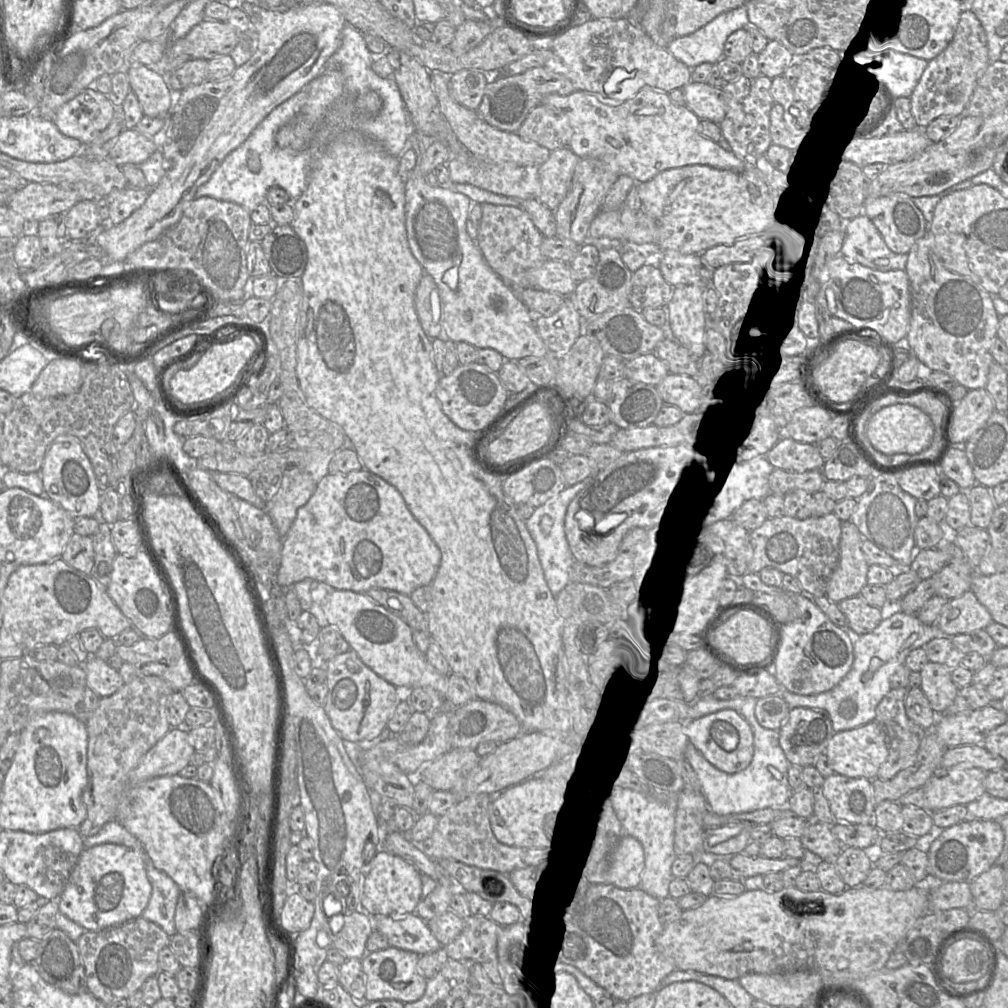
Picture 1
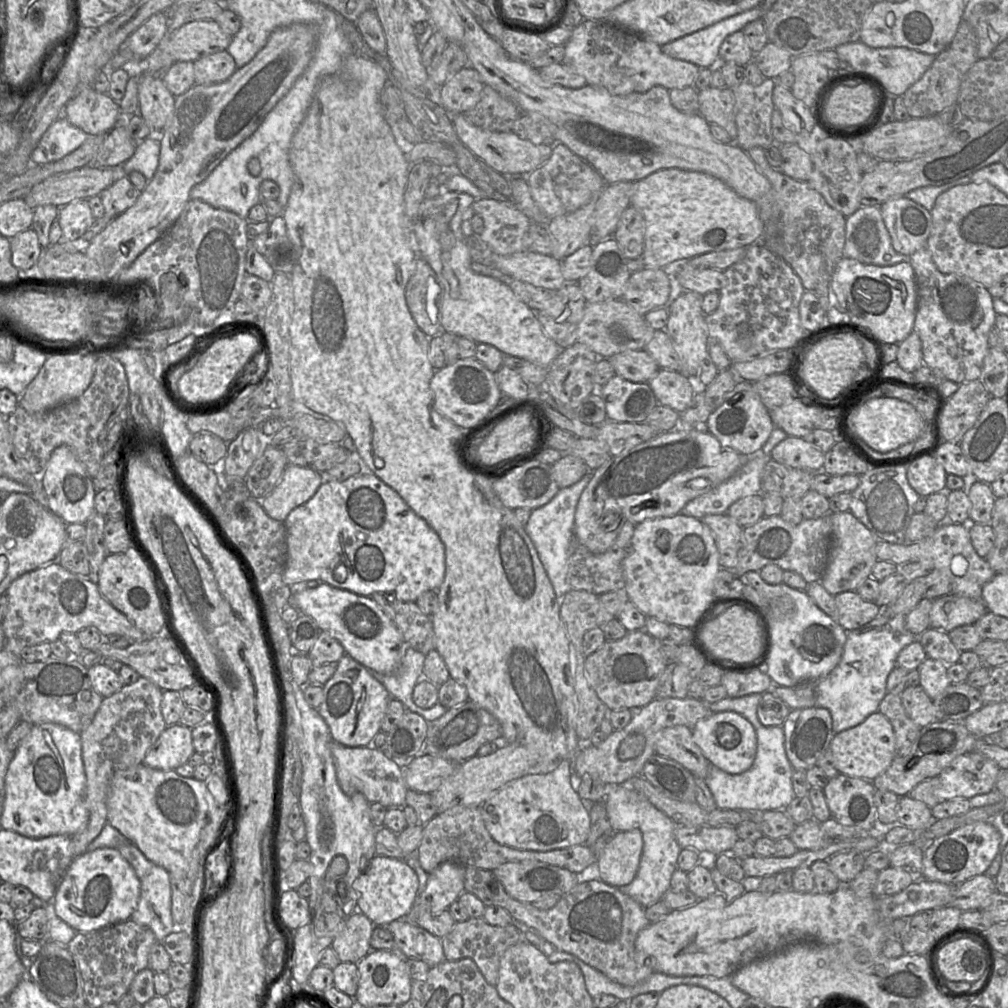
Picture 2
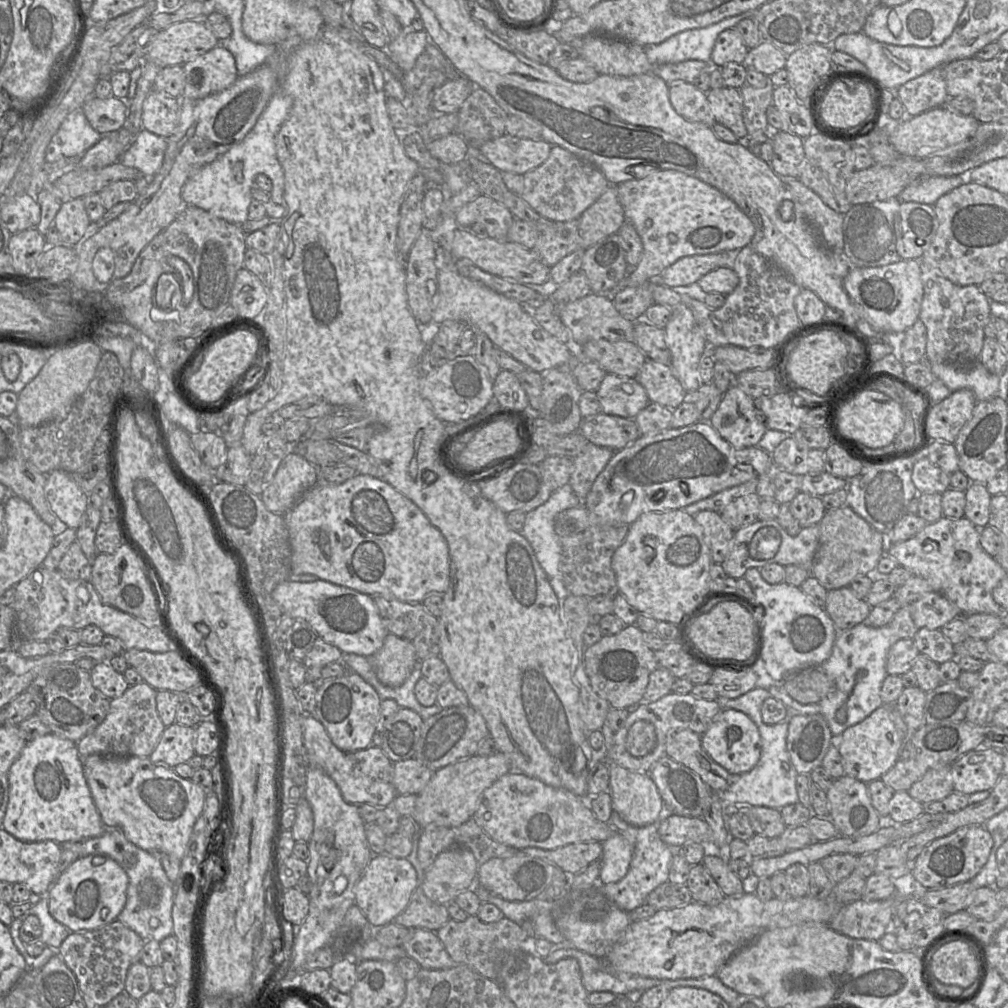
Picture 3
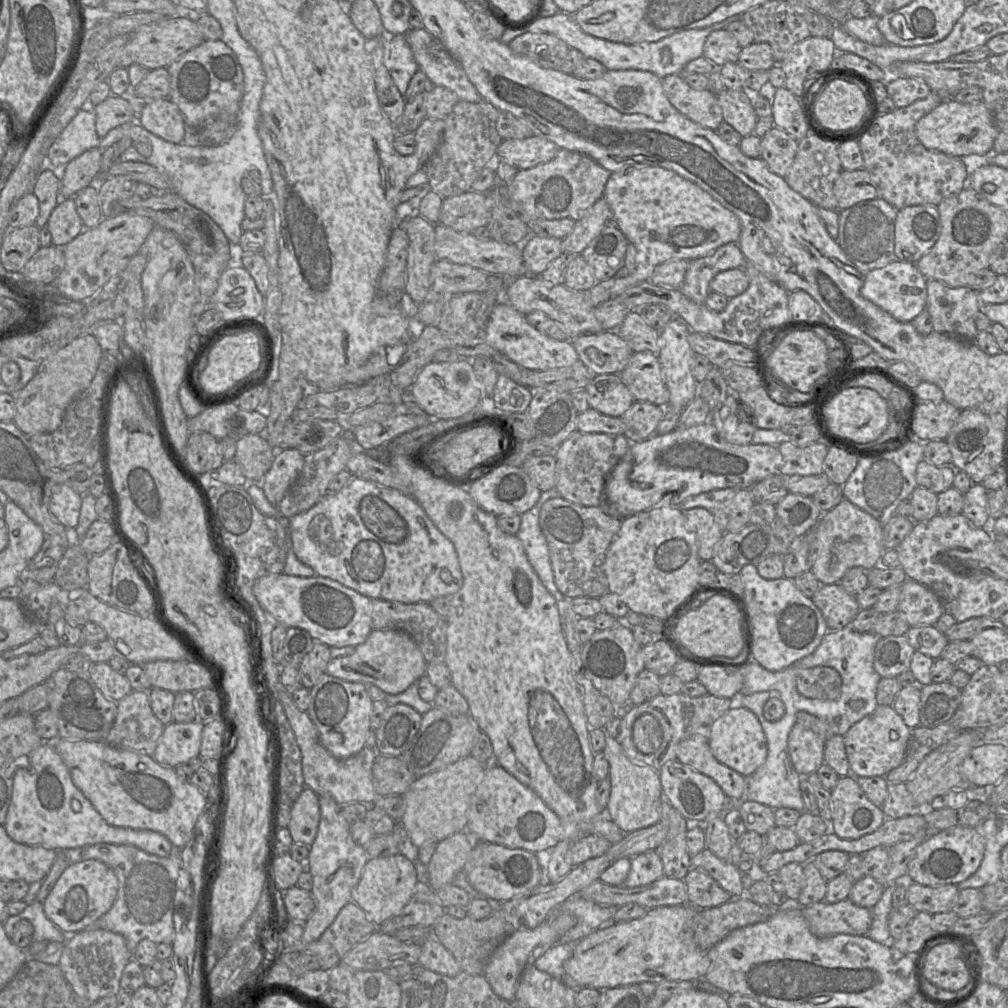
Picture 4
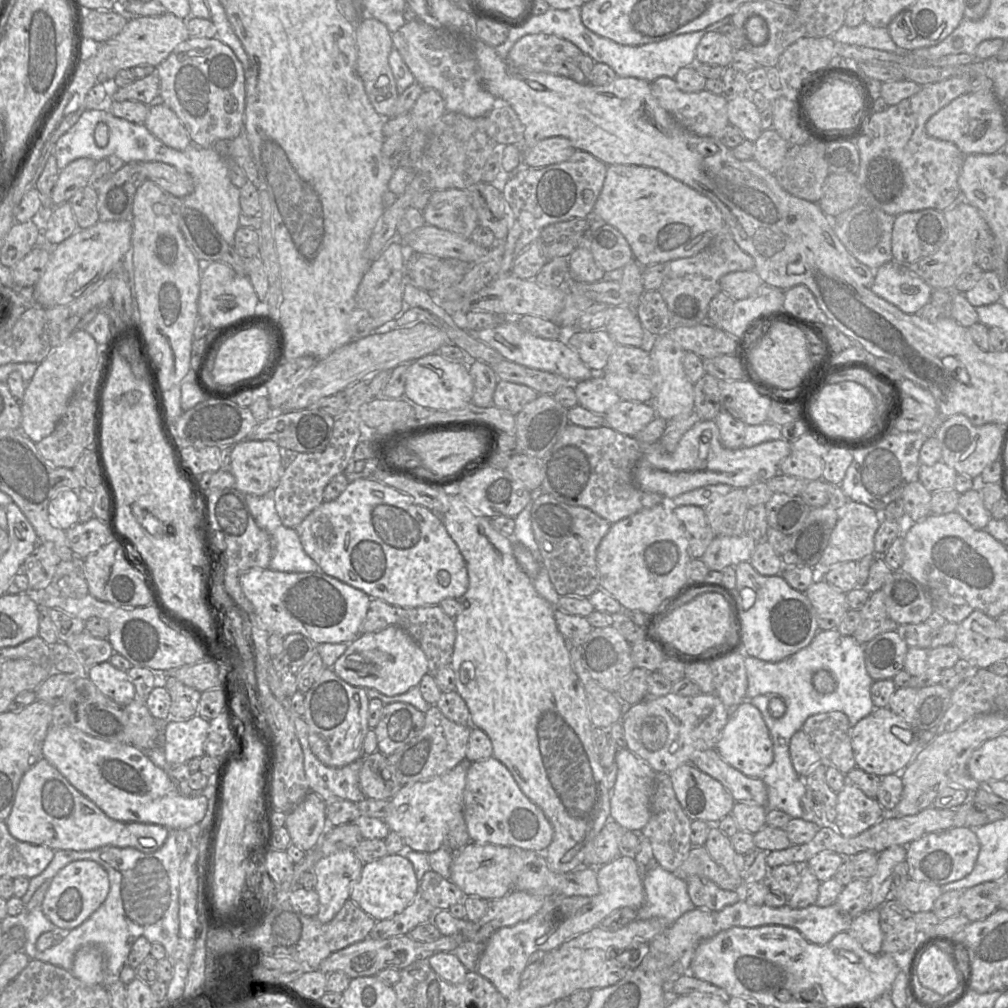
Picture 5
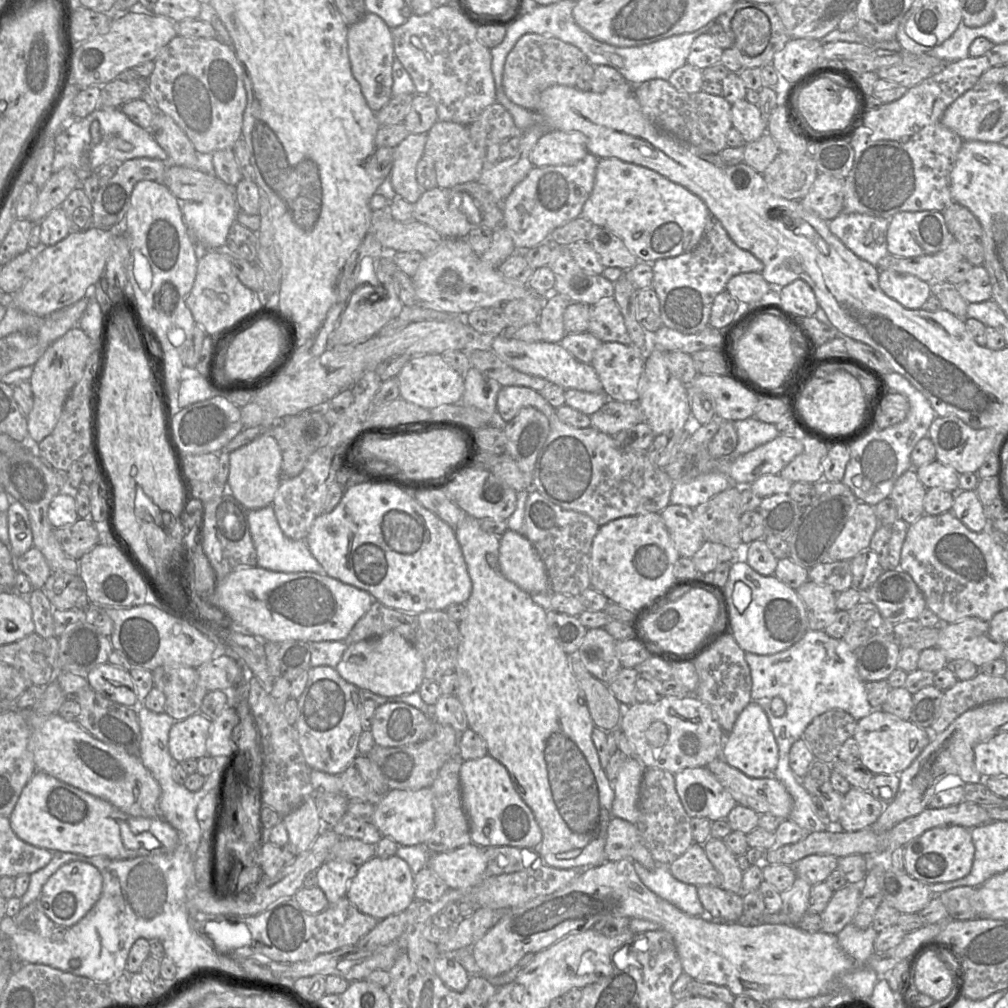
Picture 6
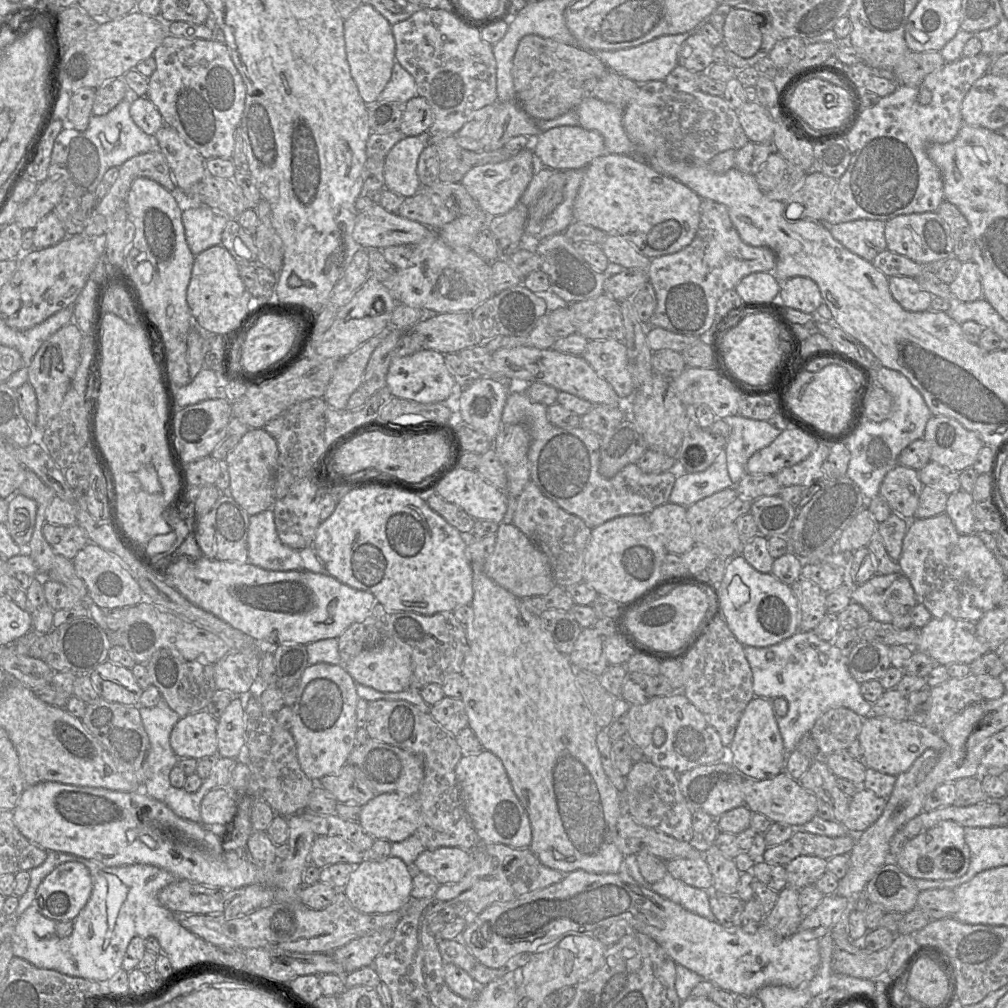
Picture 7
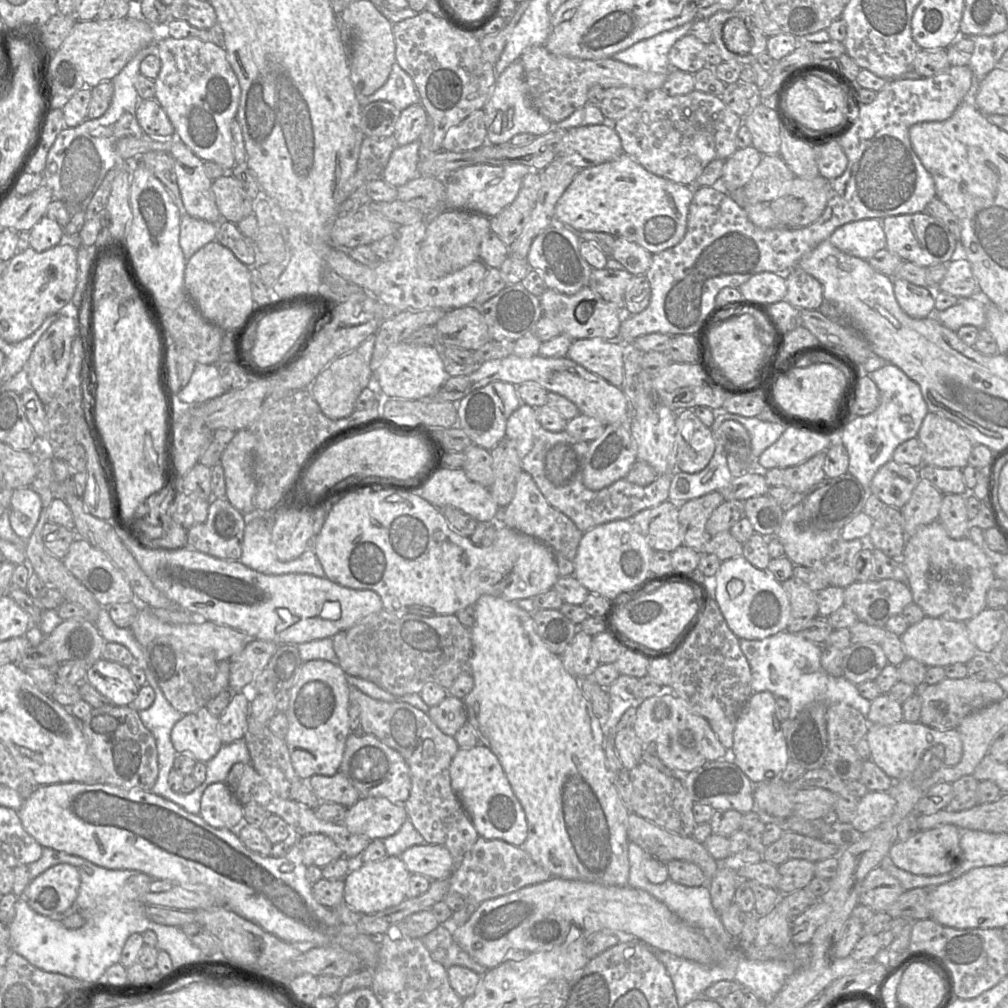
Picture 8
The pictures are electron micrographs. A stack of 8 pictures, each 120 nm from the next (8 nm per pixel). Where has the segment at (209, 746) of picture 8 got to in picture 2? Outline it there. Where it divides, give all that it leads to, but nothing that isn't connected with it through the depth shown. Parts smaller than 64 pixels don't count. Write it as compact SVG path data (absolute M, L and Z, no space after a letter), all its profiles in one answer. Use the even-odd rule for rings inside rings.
M179 723L167 726L148 750L143 764L157 770L175 770L194 753L192 729Z

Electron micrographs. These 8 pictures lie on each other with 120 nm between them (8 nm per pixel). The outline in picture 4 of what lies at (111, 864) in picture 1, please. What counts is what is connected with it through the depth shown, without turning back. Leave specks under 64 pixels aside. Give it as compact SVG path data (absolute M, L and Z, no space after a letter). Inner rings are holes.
M95 859L73 863L64 870L45 899L45 915L67 935L84 931L110 910L118 887L115 873L105 863Z

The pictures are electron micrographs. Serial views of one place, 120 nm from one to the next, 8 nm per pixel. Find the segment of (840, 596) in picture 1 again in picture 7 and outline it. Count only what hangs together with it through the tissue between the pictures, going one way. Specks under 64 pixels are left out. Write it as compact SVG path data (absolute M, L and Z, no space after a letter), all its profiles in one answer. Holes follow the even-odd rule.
M865 507L843 531L837 543L837 550L853 553L862 547L867 547L877 534L877 526L878 523Z

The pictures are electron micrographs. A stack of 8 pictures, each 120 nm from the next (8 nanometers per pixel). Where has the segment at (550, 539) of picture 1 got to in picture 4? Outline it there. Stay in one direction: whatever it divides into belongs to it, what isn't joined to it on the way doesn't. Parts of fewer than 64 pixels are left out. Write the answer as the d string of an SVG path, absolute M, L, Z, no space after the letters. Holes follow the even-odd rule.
M555 487L541 492L535 506L521 515L520 529L516 534L540 581L558 602L573 598L567 598L555 584L548 543L539 525L539 514L544 502L559 496Z

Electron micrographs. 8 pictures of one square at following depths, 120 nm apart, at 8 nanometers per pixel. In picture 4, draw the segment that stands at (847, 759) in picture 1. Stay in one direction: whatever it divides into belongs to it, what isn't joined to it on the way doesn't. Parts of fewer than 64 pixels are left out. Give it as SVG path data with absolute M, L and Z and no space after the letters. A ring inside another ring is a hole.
M878 705L875 711L855 723L843 736L850 774L855 777L885 777L904 760L910 729L892 706Z

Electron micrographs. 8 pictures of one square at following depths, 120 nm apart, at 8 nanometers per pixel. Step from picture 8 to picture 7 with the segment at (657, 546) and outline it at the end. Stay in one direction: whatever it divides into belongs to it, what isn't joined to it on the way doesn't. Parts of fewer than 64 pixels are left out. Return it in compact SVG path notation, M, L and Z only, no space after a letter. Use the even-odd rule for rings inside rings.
M667 502L653 509L647 515L647 518L653 529L662 539L667 553L683 555L696 544L692 527L687 520L687 507Z

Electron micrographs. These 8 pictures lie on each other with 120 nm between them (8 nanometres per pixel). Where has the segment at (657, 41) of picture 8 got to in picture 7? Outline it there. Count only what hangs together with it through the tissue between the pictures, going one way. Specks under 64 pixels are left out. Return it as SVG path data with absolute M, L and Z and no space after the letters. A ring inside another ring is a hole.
M703 20L687 32L662 35L635 47L592 52L605 64L608 70L624 75L640 85L653 80L665 80L666 76L678 65L680 45L691 35L699 33L702 26L707 22L709 21Z

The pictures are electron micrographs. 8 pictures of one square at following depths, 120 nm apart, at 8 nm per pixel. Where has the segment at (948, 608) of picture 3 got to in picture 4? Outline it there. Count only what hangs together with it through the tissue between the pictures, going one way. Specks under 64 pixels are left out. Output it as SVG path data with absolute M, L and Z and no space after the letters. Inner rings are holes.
M910 579L901 584L897 610L905 616L910 627L934 626L945 612L942 602L932 590Z

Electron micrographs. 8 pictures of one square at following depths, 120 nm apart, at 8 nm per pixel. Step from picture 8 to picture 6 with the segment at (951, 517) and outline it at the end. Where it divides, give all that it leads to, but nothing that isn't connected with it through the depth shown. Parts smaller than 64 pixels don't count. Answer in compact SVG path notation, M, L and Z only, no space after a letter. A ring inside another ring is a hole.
M958 491L955 493L951 512L969 530L982 532L987 529L989 521L984 515L984 506L980 502L976 491Z

